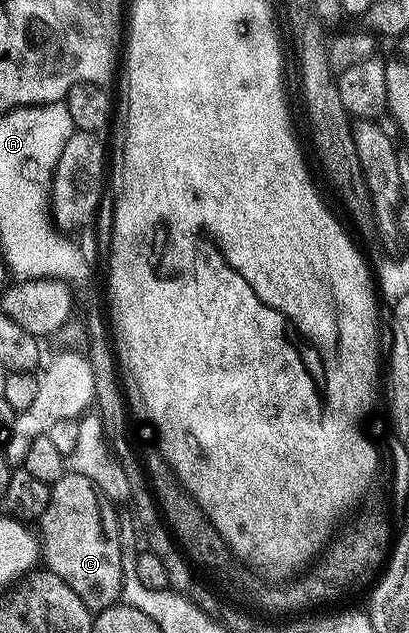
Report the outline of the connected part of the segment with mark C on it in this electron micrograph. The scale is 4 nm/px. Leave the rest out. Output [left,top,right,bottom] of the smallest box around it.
[39,471,123,611]

